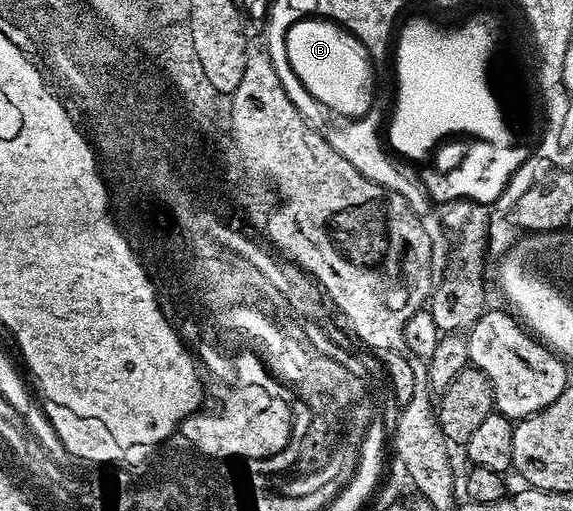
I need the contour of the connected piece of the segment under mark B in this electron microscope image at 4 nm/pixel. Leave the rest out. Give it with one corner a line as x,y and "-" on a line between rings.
306,16
293,22
286,34
286,56
293,74
303,82
303,87
318,104
346,110
348,113
368,113
371,92
376,92
372,84
369,49
350,30
333,22
330,18

